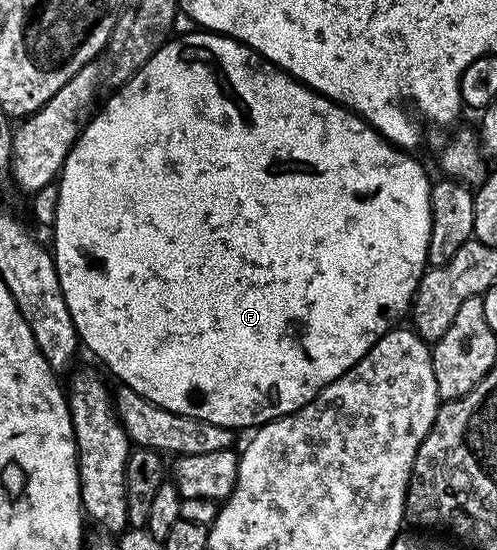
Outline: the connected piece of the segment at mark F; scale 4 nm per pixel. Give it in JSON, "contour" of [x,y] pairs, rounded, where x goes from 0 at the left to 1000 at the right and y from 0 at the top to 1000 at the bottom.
{"contour":[[[392,58],[400,62],[368,62],[346,67],[292,118],[278,127],[254,153],[229,165],[231,173],[207,193],[207,202],[193,205],[165,231],[159,253],[135,278],[135,289],[127,295],[125,311],[115,325],[119,362],[115,364],[115,393],[107,424],[111,424],[111,451],[107,464],[115,502],[121,505],[123,531],[131,553],[137,555],[139,573],[145,576],[159,620],[169,631],[177,629],[227,678],[239,685],[237,693],[249,702],[268,705],[292,727],[332,742],[340,749],[356,749],[364,756],[388,756],[396,764],[412,764],[421,771],[457,775],[463,782],[487,784],[487,775],[519,778],[551,760],[563,760],[575,753],[598,749],[614,735],[622,735],[650,707],[670,691],[678,691],[710,662],[718,662],[738,645],[742,633],[759,625],[785,600],[797,598],[803,576],[825,565],[827,551],[835,538],[835,527],[843,522],[843,509],[851,504],[853,491],[861,489],[859,453],[863,451],[863,429],[867,427],[867,340],[869,325],[859,325],[851,302],[821,275],[793,265],[781,251],[769,251],[722,209],[696,193],[684,193],[650,171],[626,164],[598,147],[588,135],[577,135],[565,124],[557,124],[547,113],[537,113],[527,102],[505,91],[489,76],[473,69],[455,69],[451,62],[423,58]]]}

